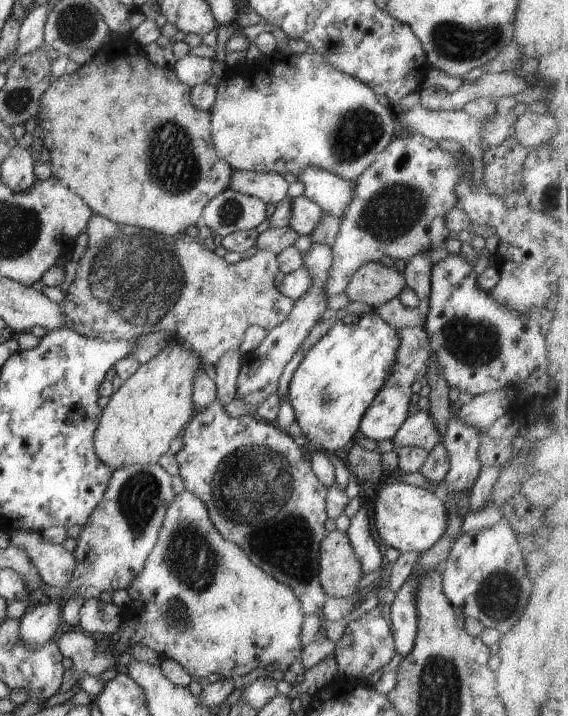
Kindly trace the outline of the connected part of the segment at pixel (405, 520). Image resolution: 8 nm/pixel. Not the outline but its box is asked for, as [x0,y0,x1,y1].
[374,482,447,553]

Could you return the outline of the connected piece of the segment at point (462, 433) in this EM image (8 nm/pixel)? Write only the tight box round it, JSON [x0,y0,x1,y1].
[442,412,484,493]

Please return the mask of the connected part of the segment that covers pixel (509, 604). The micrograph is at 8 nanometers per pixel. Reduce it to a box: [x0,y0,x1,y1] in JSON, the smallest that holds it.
[440,517,533,635]

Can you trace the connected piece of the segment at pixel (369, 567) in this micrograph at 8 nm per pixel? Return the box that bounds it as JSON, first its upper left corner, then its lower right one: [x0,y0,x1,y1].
[347,508,382,574]

